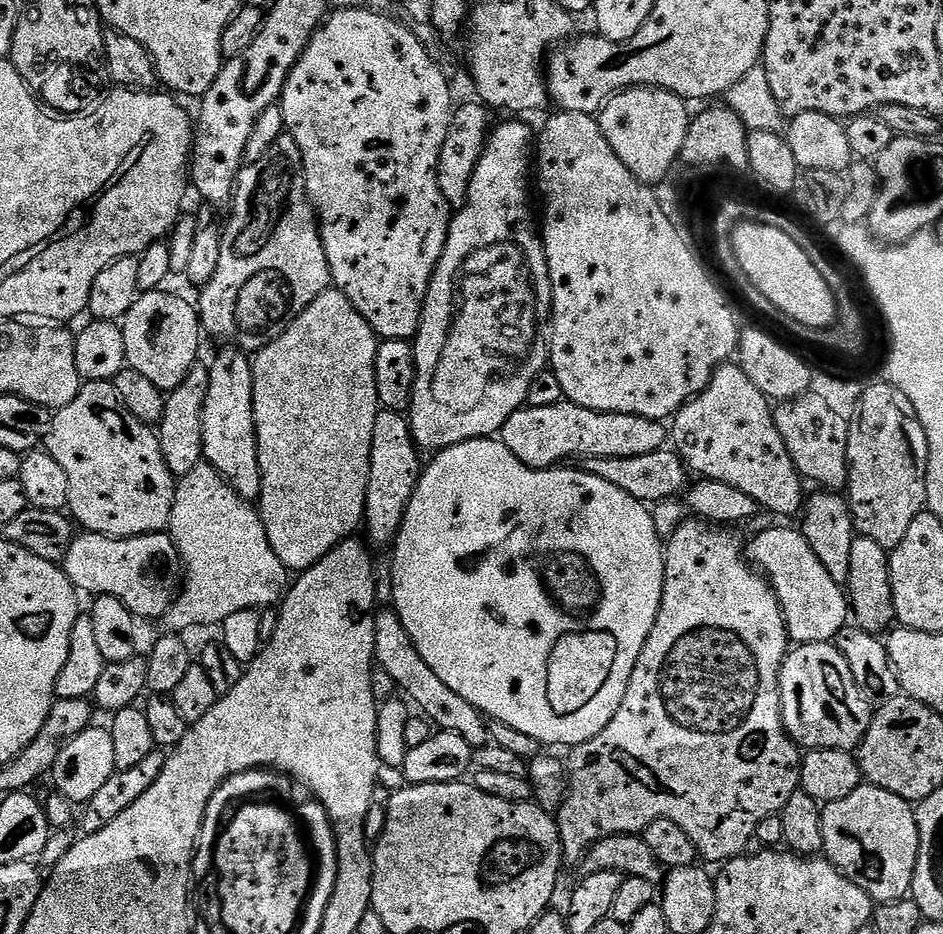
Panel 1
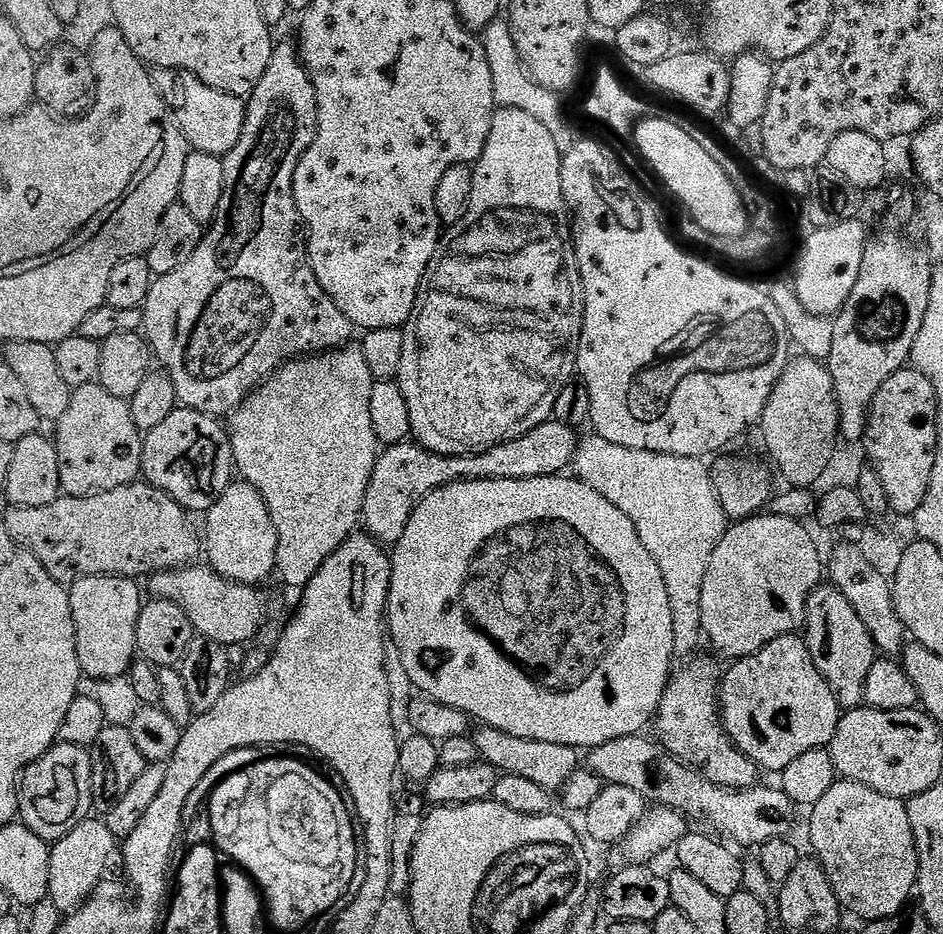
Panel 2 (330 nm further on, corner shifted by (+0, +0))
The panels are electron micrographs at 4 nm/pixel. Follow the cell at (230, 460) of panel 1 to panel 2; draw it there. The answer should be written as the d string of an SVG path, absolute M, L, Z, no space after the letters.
M234 482L226 494L222 494L222 498L210 506L203 520L205 536L203 532L202 548L206 556L208 552L206 564L223 580L260 586L268 575L276 572L278 534L270 518L270 510L254 486Z

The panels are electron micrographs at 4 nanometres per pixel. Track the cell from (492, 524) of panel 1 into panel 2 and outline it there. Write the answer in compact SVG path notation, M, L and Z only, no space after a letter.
M567 475L539 476L533 480L459 480L453 484L434 490L426 499L421 500L412 512L410 522L402 534L400 541L390 552L392 562L392 581L388 591L388 606L386 609L386 628L390 633L391 643L398 646L398 654L402 654L402 663L406 666L406 674L410 674L410 682L417 693L442 702L446 706L454 706L465 712L473 721L489 728L506 730L506 734L514 734L518 738L530 738L538 742L558 742L562 746L570 746L577 750L591 750L602 746L602 742L614 742L614 738L635 736L645 731L644 727L653 723L656 711L660 709L662 694L666 690L674 667L674 618L670 618L670 598L666 595L666 582L662 582L662 570L658 570L658 562L650 558L650 550L642 546L642 538L638 538L638 530L614 502L602 498L598 490L589 484L583 484L578 478L567 480Z

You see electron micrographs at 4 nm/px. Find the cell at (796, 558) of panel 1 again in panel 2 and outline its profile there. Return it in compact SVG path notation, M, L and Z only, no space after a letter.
M757 514L733 523L718 546L714 546L714 554L706 570L706 582L702 582L700 631L706 644L718 655L725 656L728 662L735 662L762 650L762 646L774 642L774 638L791 636L803 629L810 594L822 584L820 552L804 527L799 520Z

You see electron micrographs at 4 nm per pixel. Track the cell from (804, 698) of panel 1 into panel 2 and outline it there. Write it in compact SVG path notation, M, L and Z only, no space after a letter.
M803 635L774 638L729 668L718 684L718 715L732 743L754 761L757 769L779 774L806 750L831 745L842 709L834 690L814 666Z

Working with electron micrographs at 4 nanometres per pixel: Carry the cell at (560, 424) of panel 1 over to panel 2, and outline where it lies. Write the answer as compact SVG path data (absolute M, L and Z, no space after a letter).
M554 419L546 421L545 424L534 426L534 430L530 430L510 442L499 444L490 450L479 452L473 456L434 454L430 450L421 448L415 442L405 442L385 447L376 457L376 465L372 471L370 486L366 490L364 511L362 513L363 531L381 546L394 546L402 538L416 505L421 500L426 499L434 490L459 480L533 480L539 476L558 476L569 471L570 465L576 459L577 447L577 429L562 426Z

